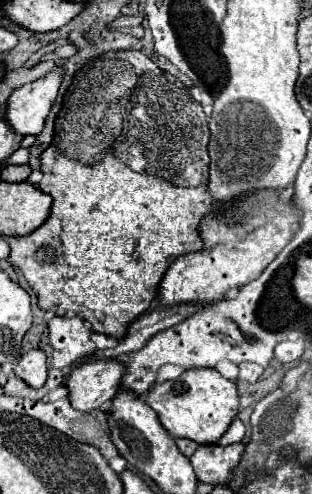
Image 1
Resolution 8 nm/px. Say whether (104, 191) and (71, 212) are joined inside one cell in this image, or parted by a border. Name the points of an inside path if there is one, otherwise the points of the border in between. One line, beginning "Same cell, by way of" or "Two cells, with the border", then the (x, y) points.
Same cell, by way of (72, 213)

